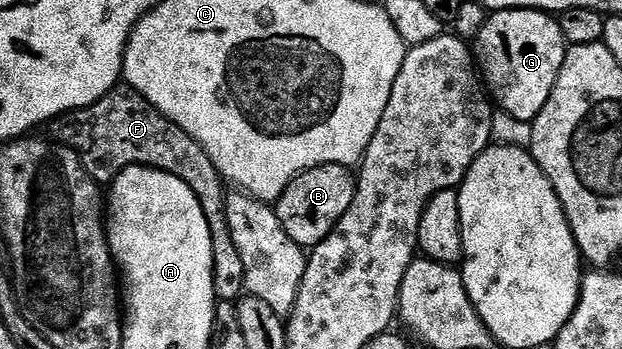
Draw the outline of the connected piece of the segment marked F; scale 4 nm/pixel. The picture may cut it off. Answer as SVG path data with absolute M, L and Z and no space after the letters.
M117 85L105 93L101 101L60 115L54 120L54 127L54 138L77 153L81 165L100 185L110 185L126 167L152 167L185 181L185 185L193 189L205 213L205 221L209 221L209 233L215 246L213 289L216 300L235 303L244 294L245 265L241 262L241 253L237 253L237 245L233 245L233 233L229 229L228 188L209 153L205 153L181 125L169 121L151 102L141 97L141 93L129 86Z

